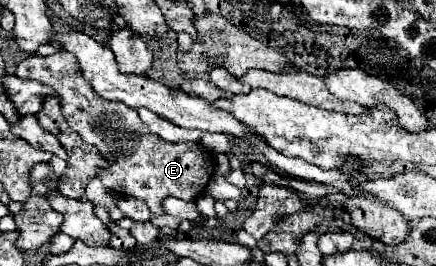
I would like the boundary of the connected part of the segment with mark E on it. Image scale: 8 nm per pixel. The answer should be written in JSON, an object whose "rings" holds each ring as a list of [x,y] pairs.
{"rings":[[[64,50],[51,56],[29,56],[17,64],[19,78],[33,78],[41,84],[51,86],[61,98],[63,116],[69,126],[81,134],[87,144],[93,144],[111,166],[101,170],[99,180],[113,192],[129,198],[143,200],[151,214],[165,214],[165,198],[181,198],[193,202],[207,188],[213,176],[213,154],[201,142],[165,142],[151,134],[139,120],[137,110],[121,104],[103,100],[93,86],[83,78],[76,57]]]}

